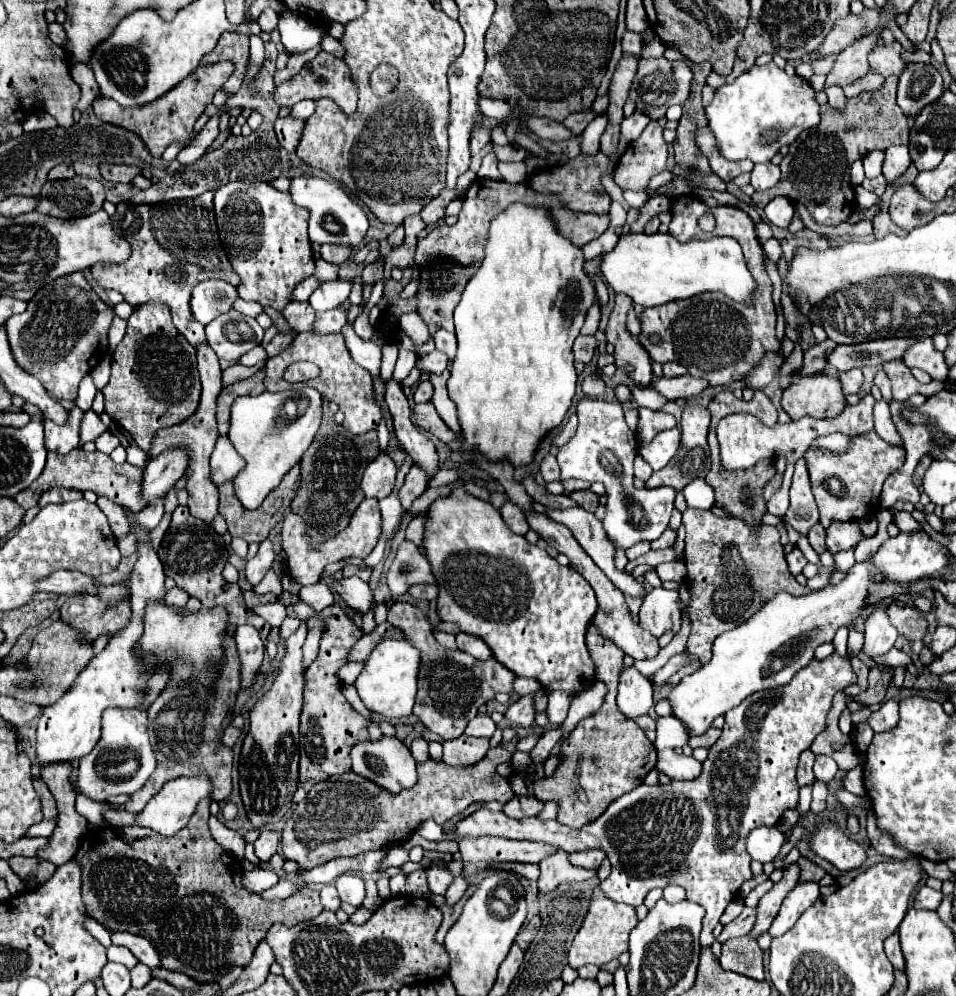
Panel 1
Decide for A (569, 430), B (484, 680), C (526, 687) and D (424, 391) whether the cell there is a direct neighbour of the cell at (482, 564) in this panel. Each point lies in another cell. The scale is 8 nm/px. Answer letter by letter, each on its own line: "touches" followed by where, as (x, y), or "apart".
A: apart
B: touches (505, 666)
C: touches (532, 677)
D: apart

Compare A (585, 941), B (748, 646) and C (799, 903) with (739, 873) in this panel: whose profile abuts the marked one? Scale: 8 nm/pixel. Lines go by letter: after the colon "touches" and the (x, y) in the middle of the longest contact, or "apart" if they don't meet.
A: touches (613, 900)
B: touches (769, 688)
C: apart

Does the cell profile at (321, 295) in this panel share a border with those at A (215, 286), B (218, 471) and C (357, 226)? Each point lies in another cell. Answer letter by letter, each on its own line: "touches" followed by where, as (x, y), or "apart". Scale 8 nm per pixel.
A: apart
B: apart
C: apart

